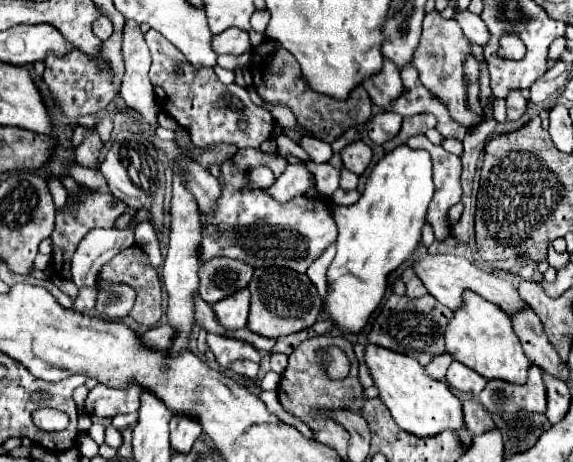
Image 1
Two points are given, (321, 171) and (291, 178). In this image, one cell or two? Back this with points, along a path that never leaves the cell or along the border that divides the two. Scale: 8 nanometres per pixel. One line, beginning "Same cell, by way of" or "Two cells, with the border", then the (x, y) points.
Two cells, with the border (289, 164), (305, 165), (305, 167), (307, 167), (307, 169), (311, 171), (313, 182)

